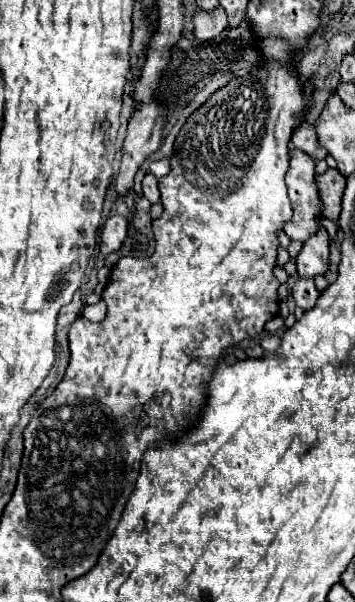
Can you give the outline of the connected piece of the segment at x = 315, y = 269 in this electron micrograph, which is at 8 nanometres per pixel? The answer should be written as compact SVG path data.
M320 228L320 232L304 242L302 252L296 258L296 266L298 266L298 276L300 278L316 278L316 276L324 276L328 270L328 234Z

